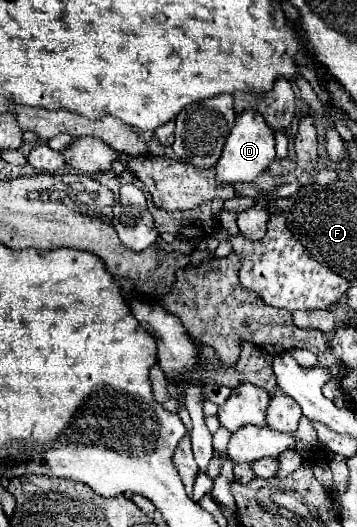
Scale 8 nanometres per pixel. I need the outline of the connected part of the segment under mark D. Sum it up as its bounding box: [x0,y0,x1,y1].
[216,110,274,184]

